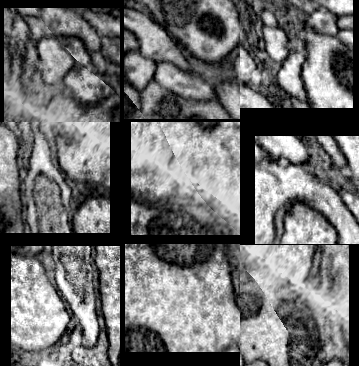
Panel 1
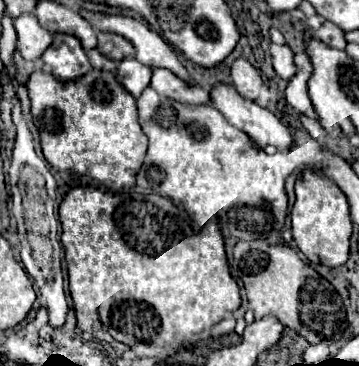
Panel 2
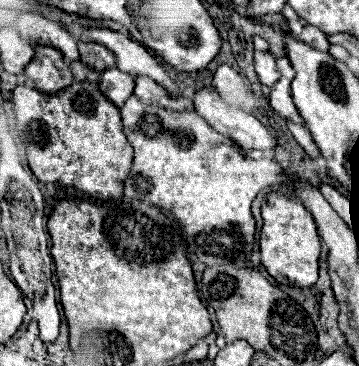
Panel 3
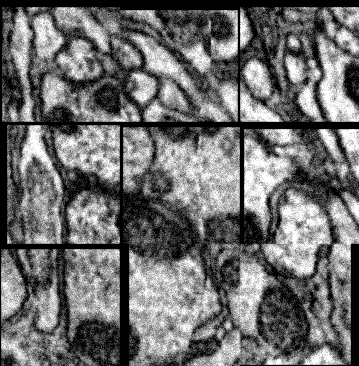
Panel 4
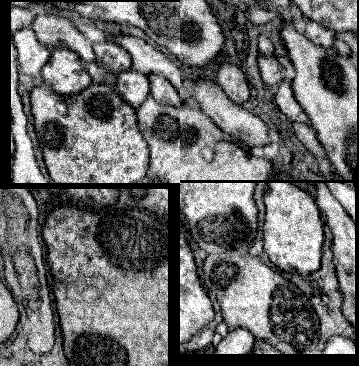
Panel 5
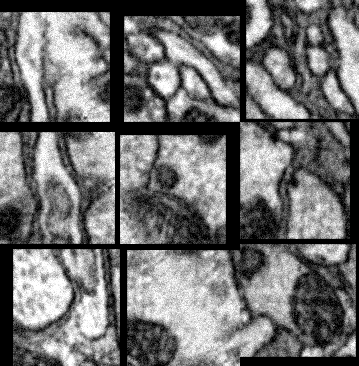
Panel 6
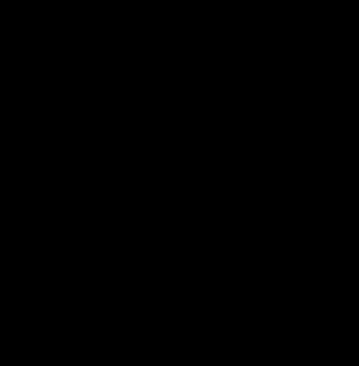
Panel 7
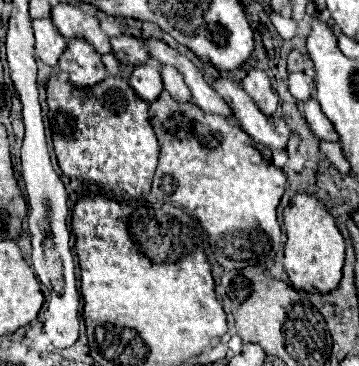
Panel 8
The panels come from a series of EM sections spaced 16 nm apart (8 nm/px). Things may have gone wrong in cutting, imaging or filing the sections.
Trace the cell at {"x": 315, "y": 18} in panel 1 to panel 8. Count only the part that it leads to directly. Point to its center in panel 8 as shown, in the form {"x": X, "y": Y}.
{"x": 352, "y": 49}

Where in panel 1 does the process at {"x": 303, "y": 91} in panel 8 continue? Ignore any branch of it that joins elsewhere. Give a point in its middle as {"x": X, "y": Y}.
{"x": 275, "y": 38}

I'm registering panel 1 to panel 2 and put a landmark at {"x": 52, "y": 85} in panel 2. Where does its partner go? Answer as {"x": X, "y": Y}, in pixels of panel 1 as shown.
{"x": 71, "y": 110}

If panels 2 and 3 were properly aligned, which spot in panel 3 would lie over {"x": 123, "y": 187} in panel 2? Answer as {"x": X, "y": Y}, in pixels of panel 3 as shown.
{"x": 110, "y": 198}

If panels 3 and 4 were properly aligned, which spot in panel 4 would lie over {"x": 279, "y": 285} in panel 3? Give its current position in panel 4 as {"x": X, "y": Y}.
{"x": 276, "y": 274}

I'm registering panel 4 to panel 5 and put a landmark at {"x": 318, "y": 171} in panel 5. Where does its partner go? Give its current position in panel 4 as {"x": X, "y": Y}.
{"x": 336, "y": 176}

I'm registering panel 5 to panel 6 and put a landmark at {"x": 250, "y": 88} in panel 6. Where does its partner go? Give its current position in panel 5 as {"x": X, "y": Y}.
{"x": 205, "y": 105}

